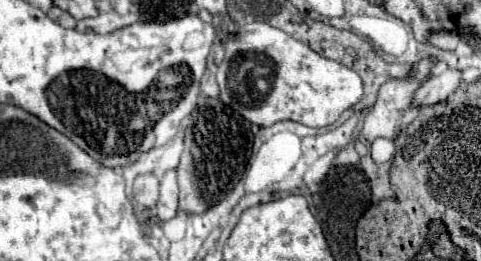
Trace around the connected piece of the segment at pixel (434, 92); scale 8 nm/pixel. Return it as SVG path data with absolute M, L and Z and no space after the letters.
M445 70L439 76L429 78L415 94L415 102L421 106L429 106L435 102L445 100L451 92L455 92L459 88L459 84L463 82L461 78L461 70Z

